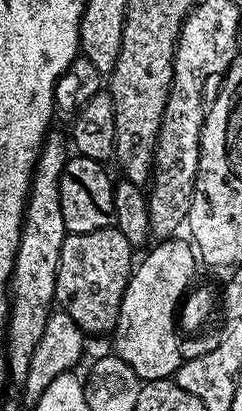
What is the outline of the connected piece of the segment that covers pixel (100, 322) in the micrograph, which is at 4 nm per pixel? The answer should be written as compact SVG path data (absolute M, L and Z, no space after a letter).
M116 225L91 233L66 234L59 253L53 298L56 306L65 311L86 336L108 336L117 324L123 293L133 276L133 255L135 249Z

